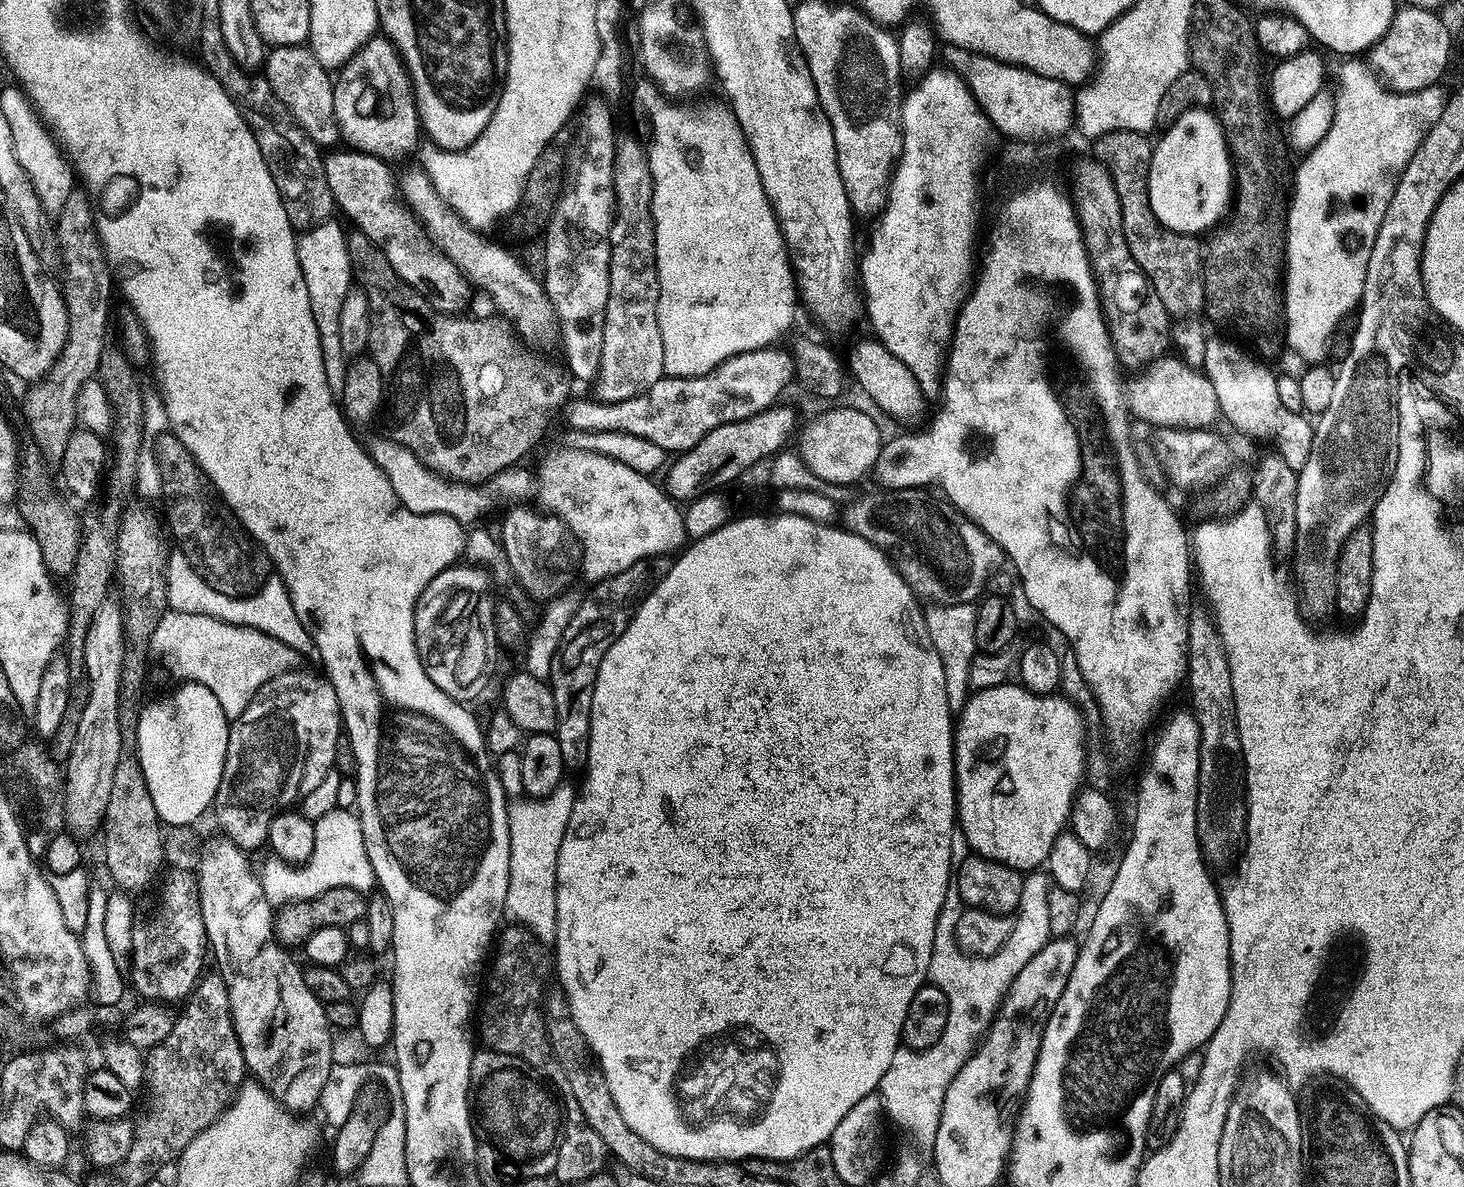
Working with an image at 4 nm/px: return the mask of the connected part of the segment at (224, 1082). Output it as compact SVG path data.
M219 974L201 975L184 1005L186 1005L184 1017L180 1016L168 1035L152 1048L147 1049L143 1057L142 1091L144 1090L148 1095L143 1111L150 1116L150 1128L148 1124L144 1124L144 1138L148 1136L148 1158L142 1158L142 1160L162 1158L162 1166L171 1165L193 1137L205 1125L212 1122L225 1105L224 1091L227 1090L232 1075L244 1064L244 1051L240 1049L236 1031L232 1025L232 1007L228 1001L228 987L224 985L223 976Z

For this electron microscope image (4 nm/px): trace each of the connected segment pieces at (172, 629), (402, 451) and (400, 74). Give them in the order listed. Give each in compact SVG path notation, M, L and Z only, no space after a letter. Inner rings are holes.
M167 611L150 633L164 655L164 664L177 676L177 681L204 684L218 698L218 704L229 718L246 710L253 694L267 682L268 644L270 637L257 628L227 624L206 614Z
M391 438L385 440L367 441L366 447L376 465L390 478L394 486L394 494L406 506L406 510L426 514L442 514L454 518L458 523L472 526L479 516L484 516L503 496L512 496L516 488L511 484L512 472L505 470L488 483L479 486L458 484L451 480L445 480L437 472L431 472L425 464L415 456L409 448L403 448Z
M383 35L373 36L344 63L335 77L332 93L340 140L348 143L345 145L349 149L389 158L414 151L420 136L422 140L422 125L408 69L396 45Z

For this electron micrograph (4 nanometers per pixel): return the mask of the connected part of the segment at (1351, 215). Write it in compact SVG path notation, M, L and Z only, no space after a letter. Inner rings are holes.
M1345 59L1340 68L1340 93L1335 93L1334 107L1332 109L1332 125L1322 142L1313 145L1307 153L1308 156L1300 165L1294 168L1294 189L1290 194L1288 207L1288 235L1286 237L1286 275L1284 277L1284 319L1286 321L1286 344L1289 349L1296 351L1301 361L1308 362L1310 346L1315 342L1321 346L1327 345L1333 339L1330 330L1338 330L1332 320L1342 320L1347 317L1348 311L1355 311L1363 298L1363 287L1366 286L1367 266L1370 263L1370 254L1374 249L1375 239L1378 238L1379 227L1382 226L1383 216L1386 214L1388 203L1396 192L1396 183L1400 174L1411 160L1411 156L1419 148L1426 132L1431 129L1442 115L1446 103L1446 92L1440 86L1423 88L1421 92L1405 92L1403 94L1389 90L1380 78L1372 71L1367 63L1362 64L1361 59Z

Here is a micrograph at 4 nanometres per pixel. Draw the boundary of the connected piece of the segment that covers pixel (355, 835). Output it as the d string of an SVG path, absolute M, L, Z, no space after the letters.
M336 807L324 816L322 831L317 830L314 834L314 854L307 863L293 866L279 858L271 859L265 862L264 872L261 871L259 877L266 898L274 906L281 906L291 900L312 899L335 887L352 887L360 893L368 894L376 884L359 815L347 808Z

